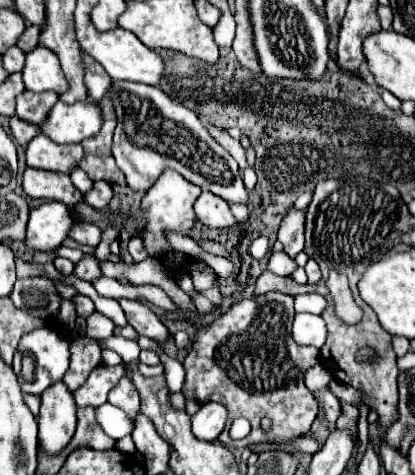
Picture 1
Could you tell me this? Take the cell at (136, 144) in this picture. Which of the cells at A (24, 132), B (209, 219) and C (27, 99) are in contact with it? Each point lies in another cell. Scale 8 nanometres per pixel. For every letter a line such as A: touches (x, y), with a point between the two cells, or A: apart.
A: apart
B: touches (215, 194)
C: apart

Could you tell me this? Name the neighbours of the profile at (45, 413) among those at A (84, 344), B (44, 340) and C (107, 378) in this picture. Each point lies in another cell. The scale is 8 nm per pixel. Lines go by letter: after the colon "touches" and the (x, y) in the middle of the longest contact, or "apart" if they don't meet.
A: touches (66, 386)
B: touches (49, 386)
C: touches (73, 399)

